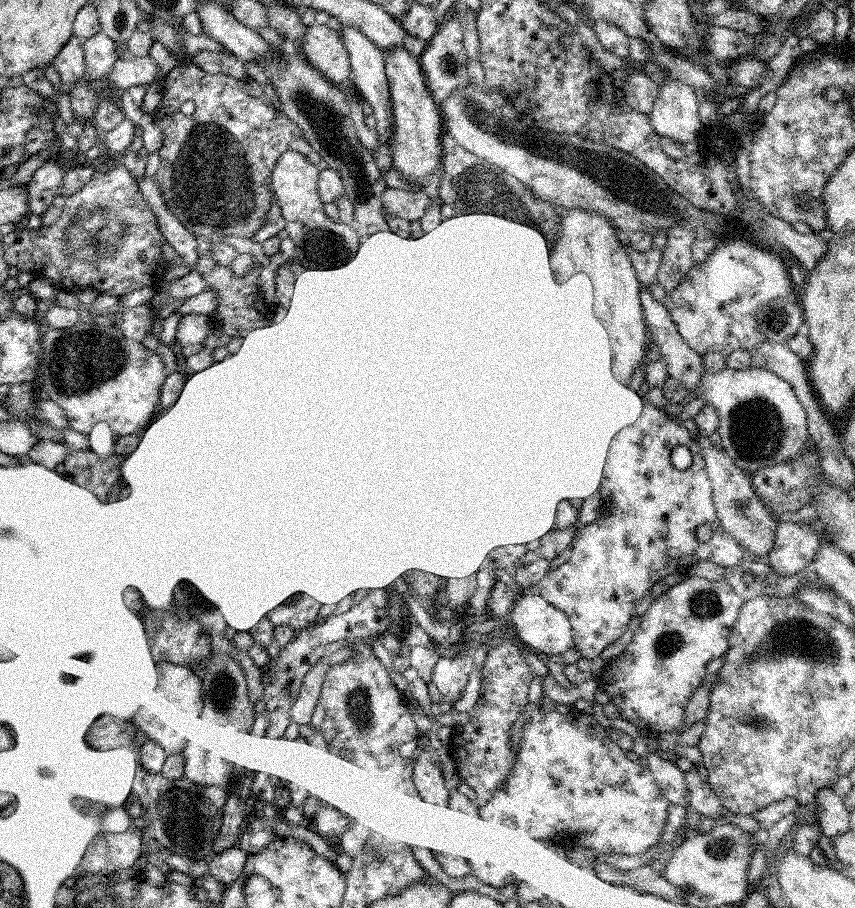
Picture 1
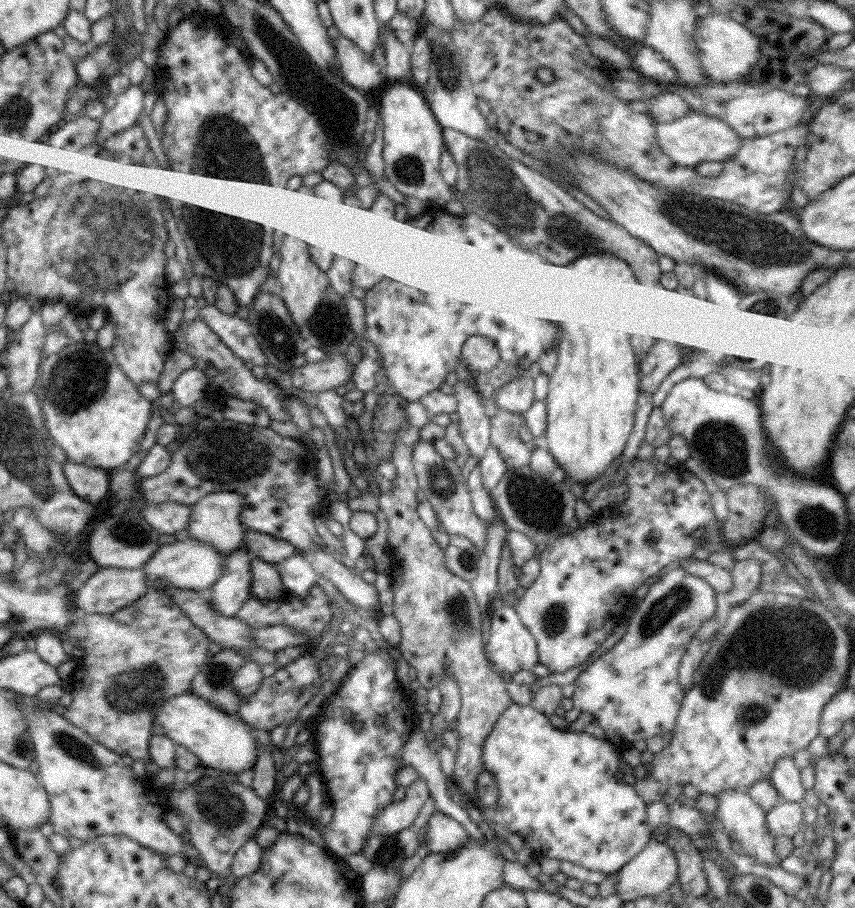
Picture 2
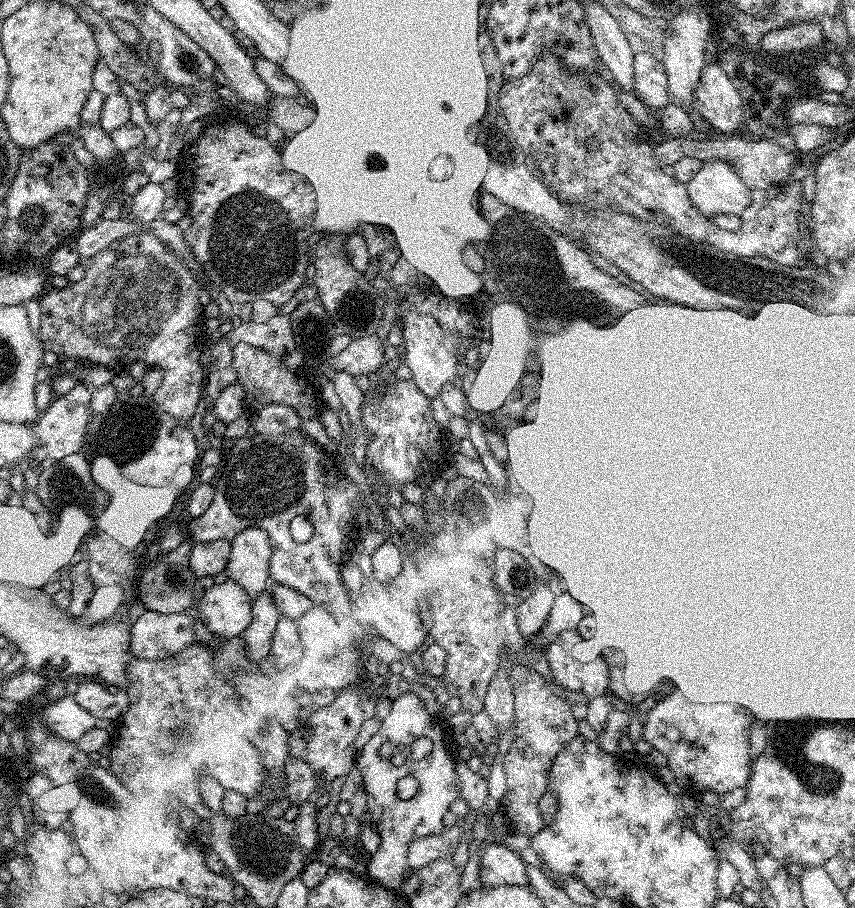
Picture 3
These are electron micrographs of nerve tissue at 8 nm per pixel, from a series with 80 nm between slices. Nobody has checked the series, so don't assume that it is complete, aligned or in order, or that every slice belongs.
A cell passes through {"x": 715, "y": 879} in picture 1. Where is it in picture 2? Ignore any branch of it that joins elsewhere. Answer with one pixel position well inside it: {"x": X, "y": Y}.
{"x": 655, "y": 869}

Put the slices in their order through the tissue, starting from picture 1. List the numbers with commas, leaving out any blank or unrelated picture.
1, 3, 2

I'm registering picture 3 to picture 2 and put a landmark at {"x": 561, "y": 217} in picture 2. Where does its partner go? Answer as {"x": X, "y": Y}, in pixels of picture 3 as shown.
{"x": 592, "y": 291}

